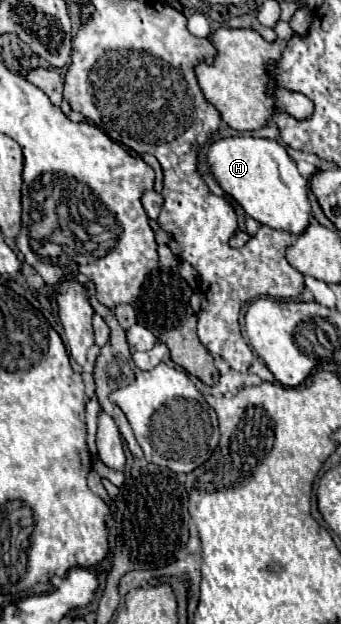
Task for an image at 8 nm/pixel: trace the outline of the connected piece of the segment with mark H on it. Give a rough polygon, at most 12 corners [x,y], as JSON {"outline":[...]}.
{"outline":[[231,136],[209,174],[247,216],[299,236],[307,180],[285,148]]}

